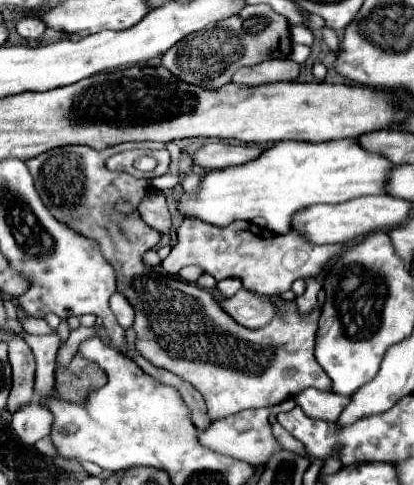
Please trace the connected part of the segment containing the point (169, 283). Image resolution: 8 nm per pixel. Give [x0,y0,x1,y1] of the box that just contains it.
[25,145,331,419]

